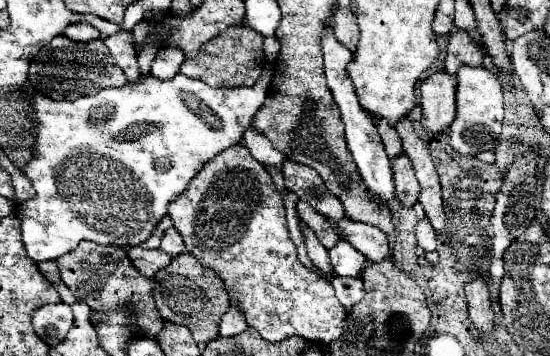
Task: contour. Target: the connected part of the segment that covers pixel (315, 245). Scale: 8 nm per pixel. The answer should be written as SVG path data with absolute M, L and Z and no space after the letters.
M300 222L300 228L304 232L304 238L306 238L306 248L308 248L308 256L312 260L312 264L324 272L324 274L332 274L332 264L328 262L328 250L320 244L320 240L316 238L316 234L312 234L312 230L308 230L308 226L304 222Z

